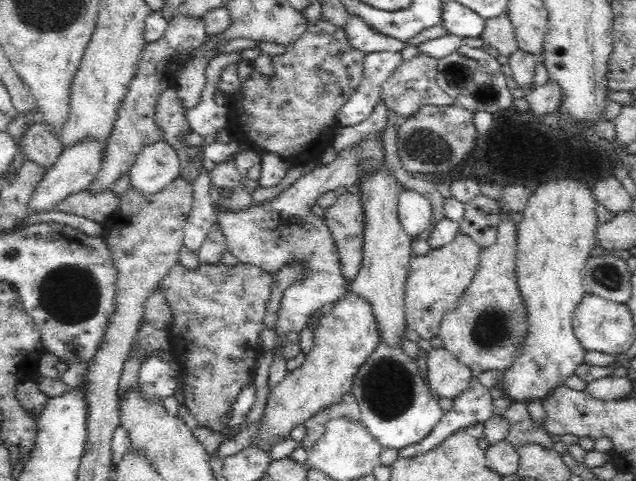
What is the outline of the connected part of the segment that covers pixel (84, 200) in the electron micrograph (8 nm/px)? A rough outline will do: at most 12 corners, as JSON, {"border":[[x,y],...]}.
{"border":[[111,190],[72,194],[55,210],[105,224],[118,207]]}

